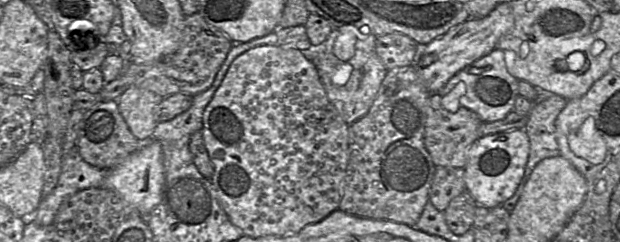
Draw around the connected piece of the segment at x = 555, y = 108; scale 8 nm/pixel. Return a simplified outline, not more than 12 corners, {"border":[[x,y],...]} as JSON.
{"border":[[539,98],[524,128],[530,140],[525,172],[502,206],[512,213],[535,166],[560,155],[555,122],[568,100]]}

